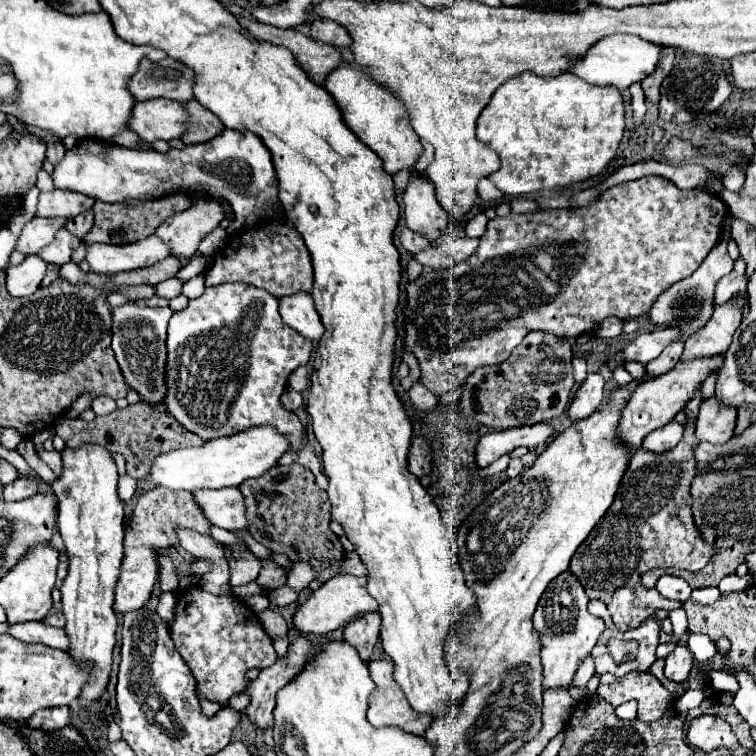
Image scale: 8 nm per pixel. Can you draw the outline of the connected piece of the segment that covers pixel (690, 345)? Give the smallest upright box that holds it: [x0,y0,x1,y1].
[681,295,745,361]

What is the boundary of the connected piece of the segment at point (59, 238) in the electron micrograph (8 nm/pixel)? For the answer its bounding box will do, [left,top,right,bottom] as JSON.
[39,227,81,265]

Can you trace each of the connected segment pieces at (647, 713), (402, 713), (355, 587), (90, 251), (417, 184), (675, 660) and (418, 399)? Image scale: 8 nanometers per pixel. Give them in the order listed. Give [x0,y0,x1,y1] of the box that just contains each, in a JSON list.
[[597,671,673,721],[367,659,433,735],[293,575,379,633],[85,235,169,273],[403,175,449,241],[665,645,693,683],[409,383,437,413]]

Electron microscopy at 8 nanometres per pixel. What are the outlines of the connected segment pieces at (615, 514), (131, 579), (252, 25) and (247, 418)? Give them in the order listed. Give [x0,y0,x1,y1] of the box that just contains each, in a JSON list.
[[571,389,715,631],[115,489,213,613],[239,17,341,85],[165,283,327,489]]

